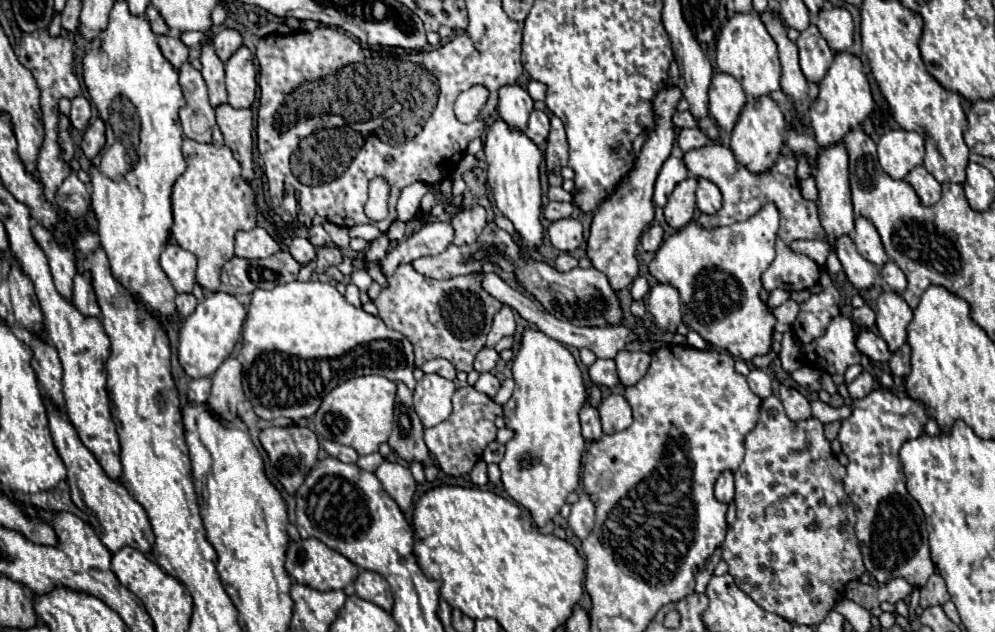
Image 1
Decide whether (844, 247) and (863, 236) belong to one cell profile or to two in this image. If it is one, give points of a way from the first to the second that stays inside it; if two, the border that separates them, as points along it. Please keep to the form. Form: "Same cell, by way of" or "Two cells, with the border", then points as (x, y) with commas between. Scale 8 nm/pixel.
Two cells, with the border (851, 235), (854, 244), (858, 249), (858, 252), (864, 258), (866, 258), (868, 262), (872, 262), (872, 264), (875, 264), (879, 268)

